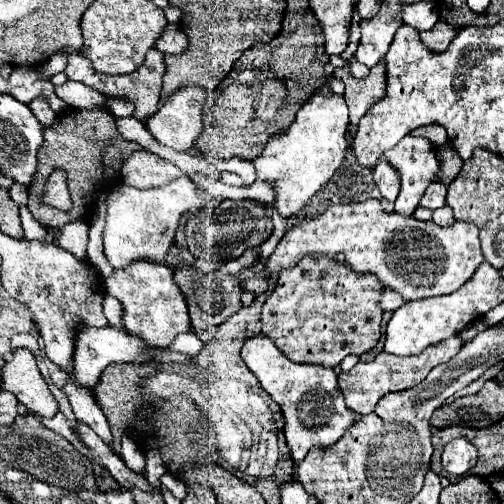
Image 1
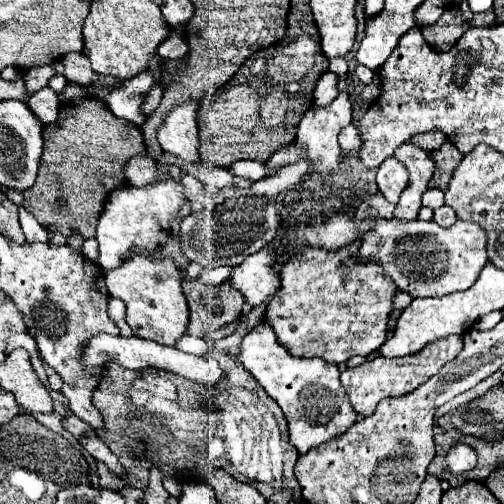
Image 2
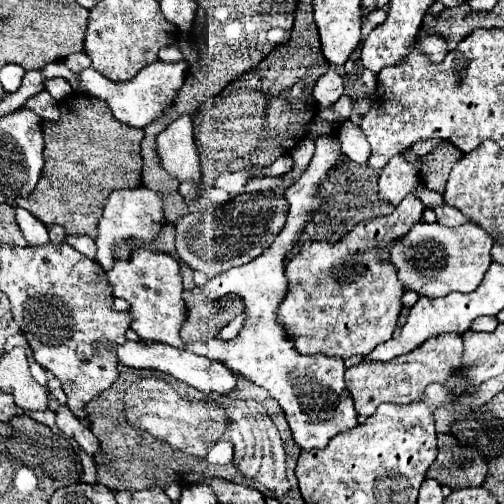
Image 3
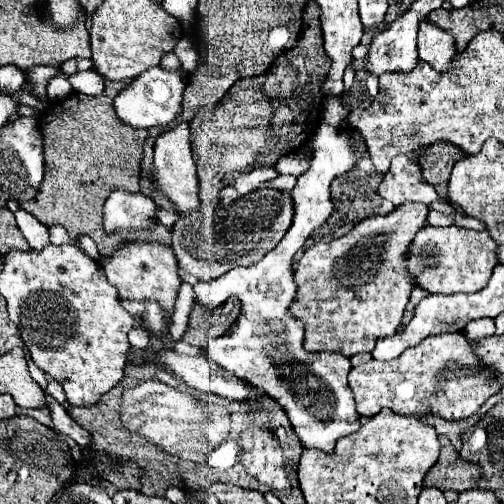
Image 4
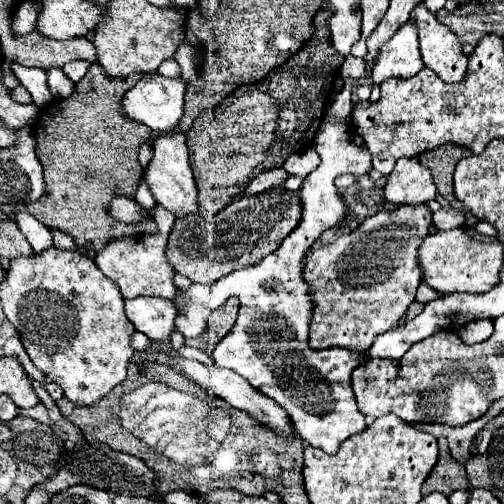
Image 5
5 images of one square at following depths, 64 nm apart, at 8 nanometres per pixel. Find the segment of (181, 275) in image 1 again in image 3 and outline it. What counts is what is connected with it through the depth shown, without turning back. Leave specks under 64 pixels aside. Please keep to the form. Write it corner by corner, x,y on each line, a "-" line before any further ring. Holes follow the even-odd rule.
197,286
192,290
184,290
182,297
187,307
186,322
180,332
184,342
204,342
214,338
220,332
220,328
224,328
244,310
240,296
230,294
216,302
209,302

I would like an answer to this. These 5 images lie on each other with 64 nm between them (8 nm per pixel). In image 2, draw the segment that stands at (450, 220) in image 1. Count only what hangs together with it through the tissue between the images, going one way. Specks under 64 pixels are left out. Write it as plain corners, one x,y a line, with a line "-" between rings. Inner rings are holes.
442,206
434,210
434,222
438,222
440,226
452,226
456,222
456,212
450,206

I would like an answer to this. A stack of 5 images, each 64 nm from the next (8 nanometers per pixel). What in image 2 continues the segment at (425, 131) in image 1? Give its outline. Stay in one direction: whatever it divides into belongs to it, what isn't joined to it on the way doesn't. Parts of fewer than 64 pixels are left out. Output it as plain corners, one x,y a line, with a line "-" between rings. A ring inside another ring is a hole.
432,130
432,132
424,132
424,134
416,134
416,136
412,138
412,142
420,144
424,150
432,152
432,150
440,148
440,146
446,142
446,136
444,136
444,132

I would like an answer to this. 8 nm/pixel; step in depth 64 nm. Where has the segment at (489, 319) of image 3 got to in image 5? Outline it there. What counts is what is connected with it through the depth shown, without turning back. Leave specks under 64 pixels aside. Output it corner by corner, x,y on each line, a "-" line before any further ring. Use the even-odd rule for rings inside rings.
476,320
466,324
464,328
458,330
458,336
466,342
466,344
476,344
476,342
484,342
492,336
494,332
494,324
490,320

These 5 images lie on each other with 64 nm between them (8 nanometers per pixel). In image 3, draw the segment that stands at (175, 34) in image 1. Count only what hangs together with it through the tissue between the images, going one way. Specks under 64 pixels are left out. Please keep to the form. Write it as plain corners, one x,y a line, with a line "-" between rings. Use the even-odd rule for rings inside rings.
172,44
172,46
166,46
166,48
160,48
160,60
162,62
180,62
184,58
182,50
178,44

